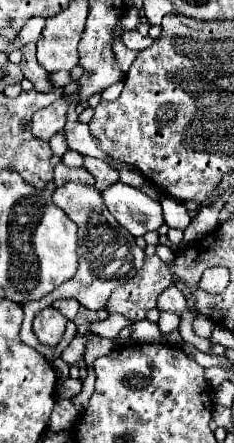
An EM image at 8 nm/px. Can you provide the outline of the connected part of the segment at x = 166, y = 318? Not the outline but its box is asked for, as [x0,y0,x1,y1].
[157,311,179,335]

